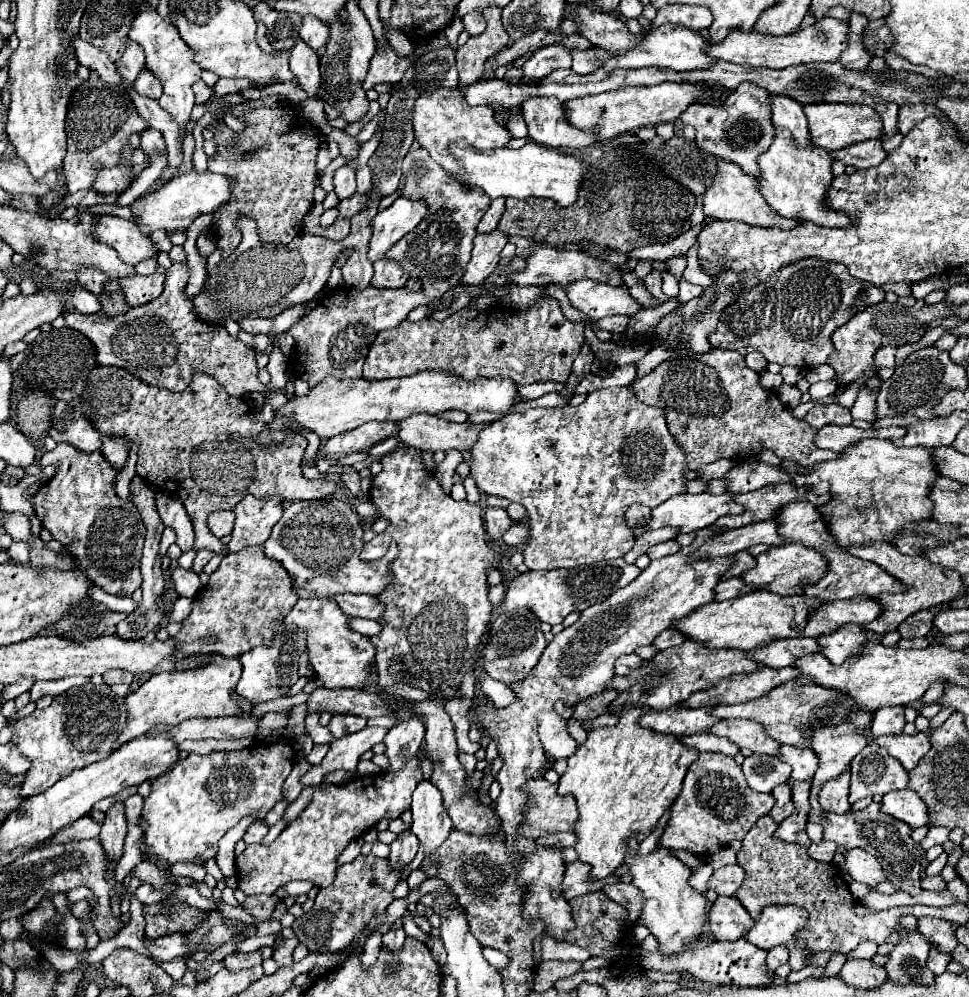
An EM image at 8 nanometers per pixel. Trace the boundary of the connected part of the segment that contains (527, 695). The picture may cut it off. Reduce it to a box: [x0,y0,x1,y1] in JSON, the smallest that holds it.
[473,529,733,847]

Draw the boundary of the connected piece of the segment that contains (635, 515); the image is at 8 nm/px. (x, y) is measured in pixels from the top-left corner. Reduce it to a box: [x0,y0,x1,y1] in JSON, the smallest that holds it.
[625,503,651,527]

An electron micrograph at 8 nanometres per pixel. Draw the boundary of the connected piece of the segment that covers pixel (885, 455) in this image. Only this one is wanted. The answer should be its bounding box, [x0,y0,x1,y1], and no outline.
[787,439,939,549]

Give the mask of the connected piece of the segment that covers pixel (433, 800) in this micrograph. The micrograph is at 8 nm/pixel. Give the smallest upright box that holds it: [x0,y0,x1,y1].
[411,781,451,879]

